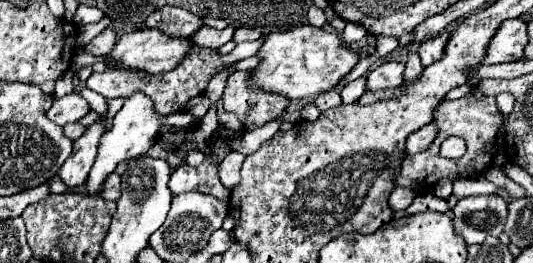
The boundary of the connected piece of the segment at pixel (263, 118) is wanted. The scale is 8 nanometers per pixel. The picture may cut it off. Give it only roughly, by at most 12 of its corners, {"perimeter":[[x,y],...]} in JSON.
{"perimeter":[[248,71],[230,75],[224,109],[236,113],[244,129],[274,121],[288,107],[248,85]]}

